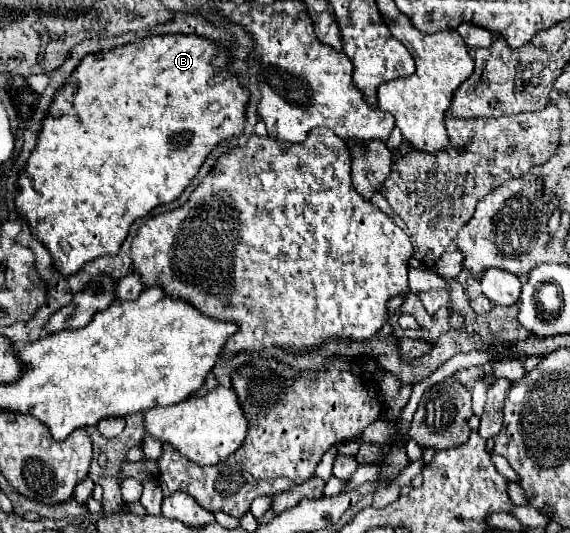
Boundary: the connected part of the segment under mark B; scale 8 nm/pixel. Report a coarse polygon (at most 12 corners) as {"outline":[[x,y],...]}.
{"outline":[[206,38],[84,56],[16,212],[62,276],[244,130]]}

